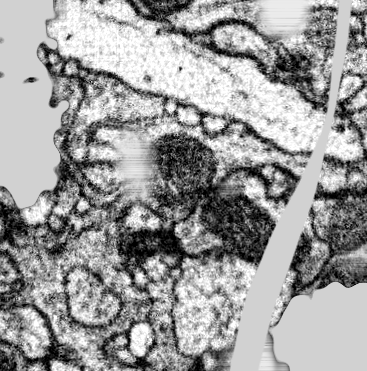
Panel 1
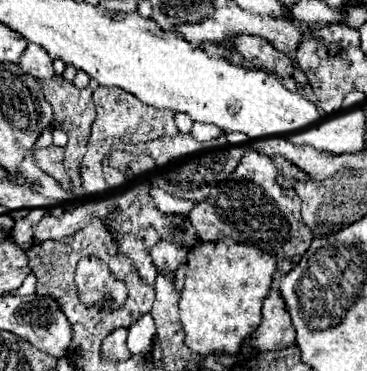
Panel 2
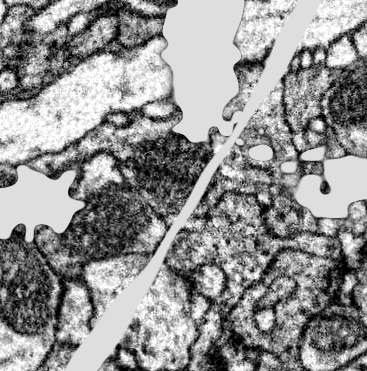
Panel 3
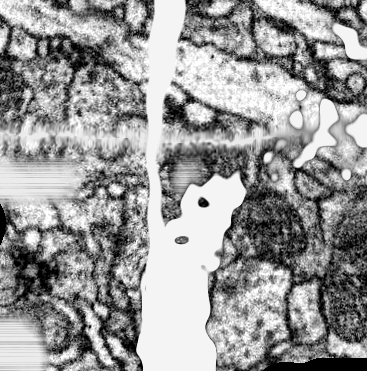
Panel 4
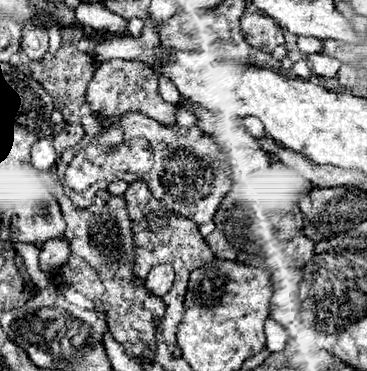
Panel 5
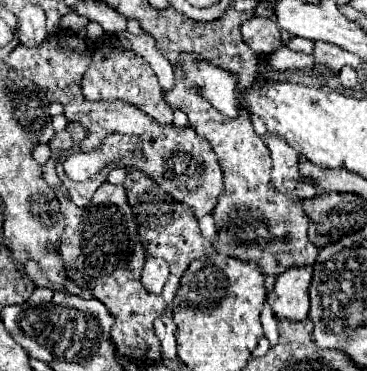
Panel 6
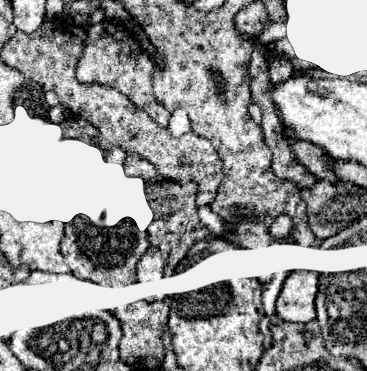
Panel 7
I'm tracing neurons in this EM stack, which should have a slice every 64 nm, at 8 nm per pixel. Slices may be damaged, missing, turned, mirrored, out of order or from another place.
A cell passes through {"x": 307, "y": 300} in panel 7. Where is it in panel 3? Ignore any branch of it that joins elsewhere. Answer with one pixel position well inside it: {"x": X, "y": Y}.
{"x": 74, "y": 310}

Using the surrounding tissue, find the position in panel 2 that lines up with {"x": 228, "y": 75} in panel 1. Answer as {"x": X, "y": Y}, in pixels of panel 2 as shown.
{"x": 250, "y": 90}

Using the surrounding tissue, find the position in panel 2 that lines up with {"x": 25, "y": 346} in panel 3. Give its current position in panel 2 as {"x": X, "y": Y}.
{"x": 327, "y": 344}

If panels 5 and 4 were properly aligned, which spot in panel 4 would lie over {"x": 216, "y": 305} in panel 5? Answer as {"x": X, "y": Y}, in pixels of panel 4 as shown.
{"x": 238, "y": 301}

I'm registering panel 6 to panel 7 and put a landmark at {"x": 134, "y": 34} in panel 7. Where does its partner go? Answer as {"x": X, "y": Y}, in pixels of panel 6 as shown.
{"x": 136, "y": 44}

